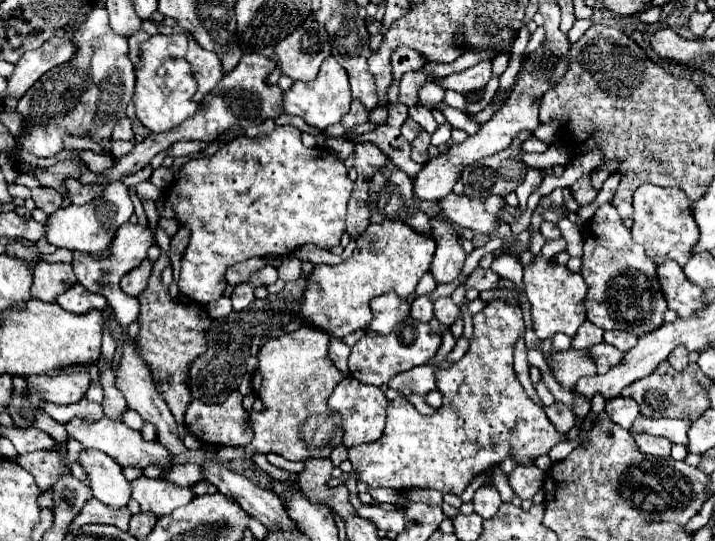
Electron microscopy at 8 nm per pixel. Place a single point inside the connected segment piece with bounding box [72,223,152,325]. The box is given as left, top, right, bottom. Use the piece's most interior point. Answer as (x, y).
(128, 248)

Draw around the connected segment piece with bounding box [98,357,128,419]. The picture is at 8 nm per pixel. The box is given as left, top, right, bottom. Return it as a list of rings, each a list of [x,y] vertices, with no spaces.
[[[104,357],[98,359],[98,367],[100,367],[100,373],[102,373],[102,387],[104,387],[104,401],[102,401],[104,413],[106,413],[108,417],[120,419],[120,415],[128,409],[126,399],[122,397],[122,393],[120,393],[118,387],[114,385],[114,371],[106,367]]]

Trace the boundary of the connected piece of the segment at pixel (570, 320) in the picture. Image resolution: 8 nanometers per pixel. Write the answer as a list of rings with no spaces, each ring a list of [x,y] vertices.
[[[538,255],[532,265],[524,267],[524,291],[532,303],[532,323],[538,339],[550,339],[556,333],[576,337],[578,327],[586,321],[586,281],[582,281],[580,273],[570,273],[564,265]]]

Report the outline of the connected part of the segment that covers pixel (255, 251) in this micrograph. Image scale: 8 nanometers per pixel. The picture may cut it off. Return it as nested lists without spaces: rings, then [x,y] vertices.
[[[278,125],[272,133],[268,133],[266,137],[262,139],[250,139],[250,137],[238,137],[234,139],[232,143],[220,147],[212,157],[206,157],[206,159],[190,159],[188,163],[182,165],[180,169],[180,177],[170,185],[166,187],[164,191],[164,197],[166,201],[172,205],[174,209],[174,217],[178,221],[178,225],[184,225],[190,229],[190,243],[186,247],[186,251],[182,253],[182,271],[180,271],[180,281],[178,281],[178,287],[184,295],[188,295],[190,299],[198,301],[198,303],[210,303],[210,301],[216,301],[224,295],[226,291],[226,271],[240,263],[240,261],[246,261],[246,259],[252,259],[252,257],[284,257],[284,255],[290,255],[294,249],[306,245],[306,243],[312,243],[312,245],[318,245],[322,249],[332,249],[336,245],[340,245],[340,237],[342,237],[342,231],[346,229],[344,225],[344,219],[346,219],[346,203],[348,203],[348,197],[352,193],[352,181],[348,179],[348,171],[344,167],[342,161],[338,161],[328,149],[324,147],[314,147],[314,149],[308,149],[302,145],[300,141],[300,131],[292,125]]]

